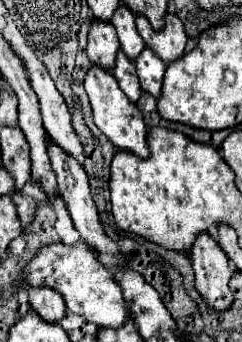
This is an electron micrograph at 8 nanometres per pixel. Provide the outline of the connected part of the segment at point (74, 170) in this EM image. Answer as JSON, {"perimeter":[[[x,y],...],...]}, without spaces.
{"perimeter":[[[45,136],[45,142],[47,142],[47,148],[49,148],[51,168],[53,168],[55,176],[57,176],[59,196],[61,196],[61,200],[65,202],[65,206],[67,206],[67,210],[71,214],[71,220],[73,220],[75,230],[81,234],[83,242],[87,242],[89,246],[93,246],[99,252],[99,258],[101,258],[101,262],[105,262],[105,266],[109,266],[109,268],[119,266],[119,264],[125,266],[123,254],[119,252],[117,244],[103,232],[103,226],[101,226],[99,216],[97,216],[97,210],[95,210],[95,202],[91,198],[91,192],[89,192],[89,182],[87,182],[87,174],[85,174],[83,166],[73,156],[69,156],[61,146],[57,146],[49,136]]]}

